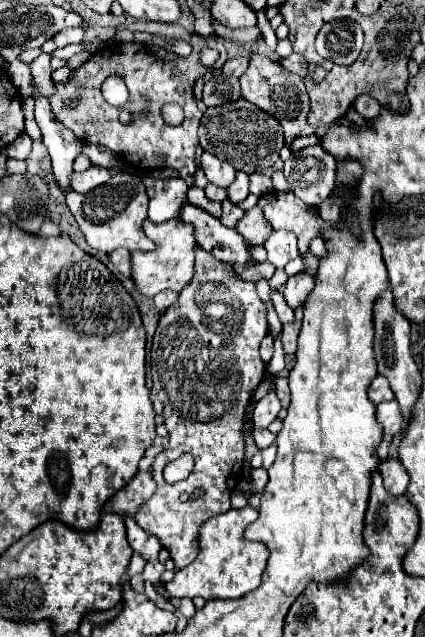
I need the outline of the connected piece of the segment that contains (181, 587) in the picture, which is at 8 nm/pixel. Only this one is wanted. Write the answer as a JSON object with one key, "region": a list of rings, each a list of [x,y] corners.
{"region":[[[252,507],[230,509],[212,517],[200,529],[198,557],[184,569],[176,571],[176,577],[166,583],[166,589],[174,597],[204,597],[208,599],[238,599],[254,591],[262,583],[268,551],[264,543],[244,539],[244,529],[258,519],[258,511]]]}

